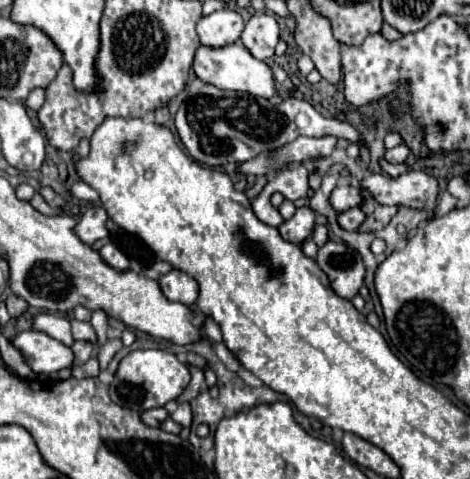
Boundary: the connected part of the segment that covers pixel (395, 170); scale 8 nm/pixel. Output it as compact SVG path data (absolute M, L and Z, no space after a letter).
M378 158L378 162L380 162L380 168L382 168L386 174L390 174L392 178L396 178L396 176L400 176L400 174L404 174L404 172L410 170L406 164L388 164L384 158Z

